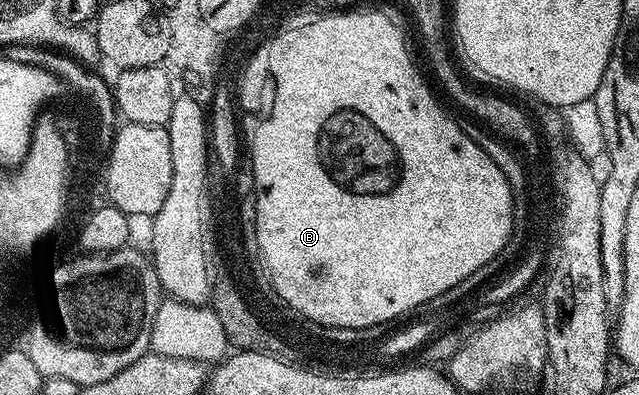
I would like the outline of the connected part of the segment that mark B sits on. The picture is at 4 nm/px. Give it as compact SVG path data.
M343 17L343 19L323 20L319 24L306 25L303 28L293 29L288 33L281 33L271 40L272 42L272 72L278 74L280 83L280 99L278 106L274 109L272 120L264 123L264 128L256 134L256 140L250 144L252 150L252 179L256 182L256 199L254 198L254 218L256 221L256 236L260 246L259 258L266 268L266 274L272 284L272 290L281 300L285 299L289 303L291 310L297 316L304 316L310 321L321 323L330 327L370 327L379 323L391 324L399 315L404 315L407 311L412 311L415 307L423 308L432 299L438 298L446 293L448 289L453 289L454 285L466 281L476 270L482 269L491 259L503 252L504 247L511 237L513 226L513 205L511 187L503 169L499 167L490 157L489 152L478 144L468 141L467 137L460 135L456 127L448 119L444 119L444 111L440 108L438 99L424 99L424 91L416 91L416 75L408 75L408 60L414 57L413 52L403 43L396 40L394 33L388 31L388 26L384 19L378 17Z

